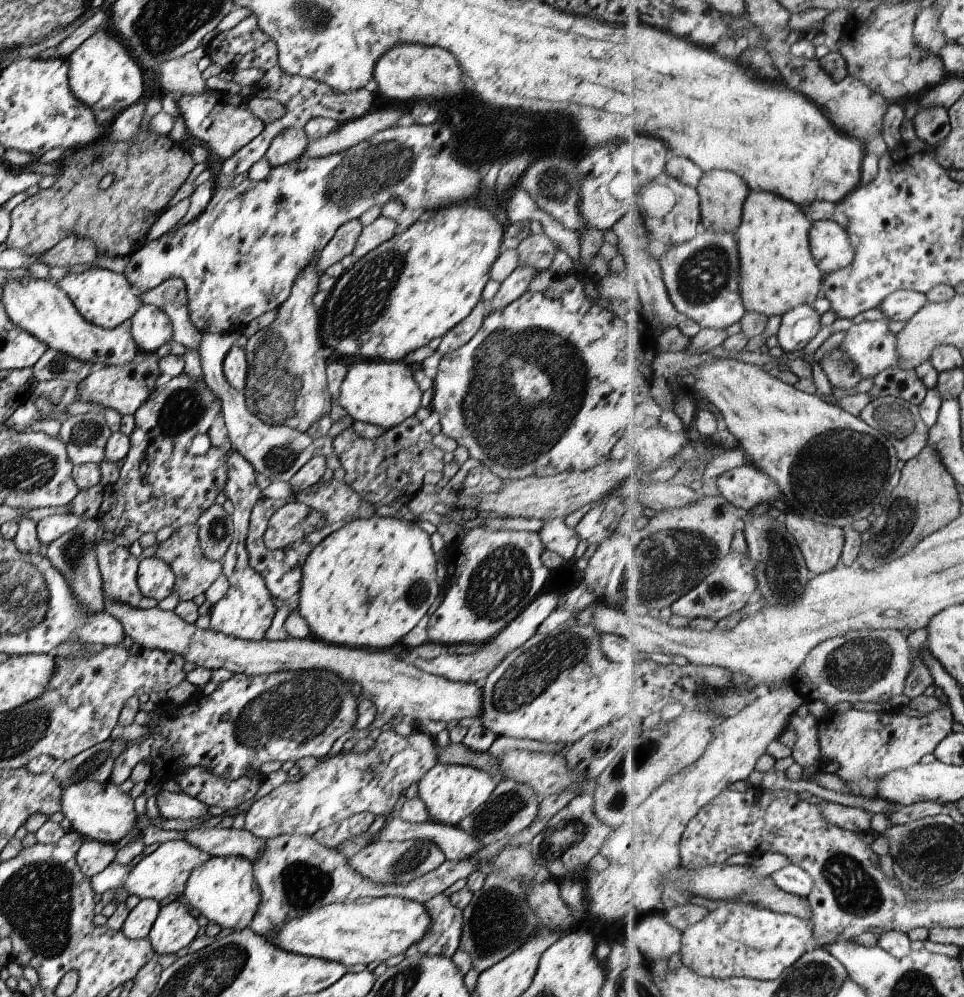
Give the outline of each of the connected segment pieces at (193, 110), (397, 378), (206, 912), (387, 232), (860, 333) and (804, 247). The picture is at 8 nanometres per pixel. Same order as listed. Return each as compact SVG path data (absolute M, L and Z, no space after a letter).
M209 92L209 94L183 95L176 104L180 112L180 119L183 118L184 121L186 134L191 134L199 142L204 140L210 144L211 146L207 148L209 153L225 160L242 146L251 142L263 130L264 124L251 114L247 100L239 95Z
M359 360L347 368L339 387L338 405L353 421L369 423L386 431L414 416L422 391L408 365L401 361Z
M209 857L190 872L181 894L194 914L201 914L209 923L219 925L221 930L233 932L239 932L248 926L260 901L251 863L239 857Z
M379 216L363 227L354 244L353 253L357 256L357 260L389 240L395 234L395 225L394 219Z
M861 321L852 324L839 346L855 363L861 378L874 379L889 367L897 367L898 338L889 330L889 321Z
M750 192L742 214L742 224L735 233L740 252L740 290L748 311L783 317L794 308L811 305L822 289L825 274L811 250L811 222L793 202L769 192Z

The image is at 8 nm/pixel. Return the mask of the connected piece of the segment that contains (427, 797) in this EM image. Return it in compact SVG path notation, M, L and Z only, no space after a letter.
M437 762L419 779L417 790L430 820L434 823L453 826L471 814L479 804L483 804L495 785L496 781L491 776L472 766Z

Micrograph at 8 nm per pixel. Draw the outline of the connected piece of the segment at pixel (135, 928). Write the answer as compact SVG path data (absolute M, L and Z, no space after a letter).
M140 899L136 906L128 911L119 931L129 940L145 939L160 908L156 900Z

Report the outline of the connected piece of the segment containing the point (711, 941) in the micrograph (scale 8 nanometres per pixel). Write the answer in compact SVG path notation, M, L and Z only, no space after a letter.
M743 901L724 902L682 935L681 961L683 964L701 976L721 980L733 977L747 977L760 981L775 980L808 950L811 950L814 942L814 928L806 920Z

